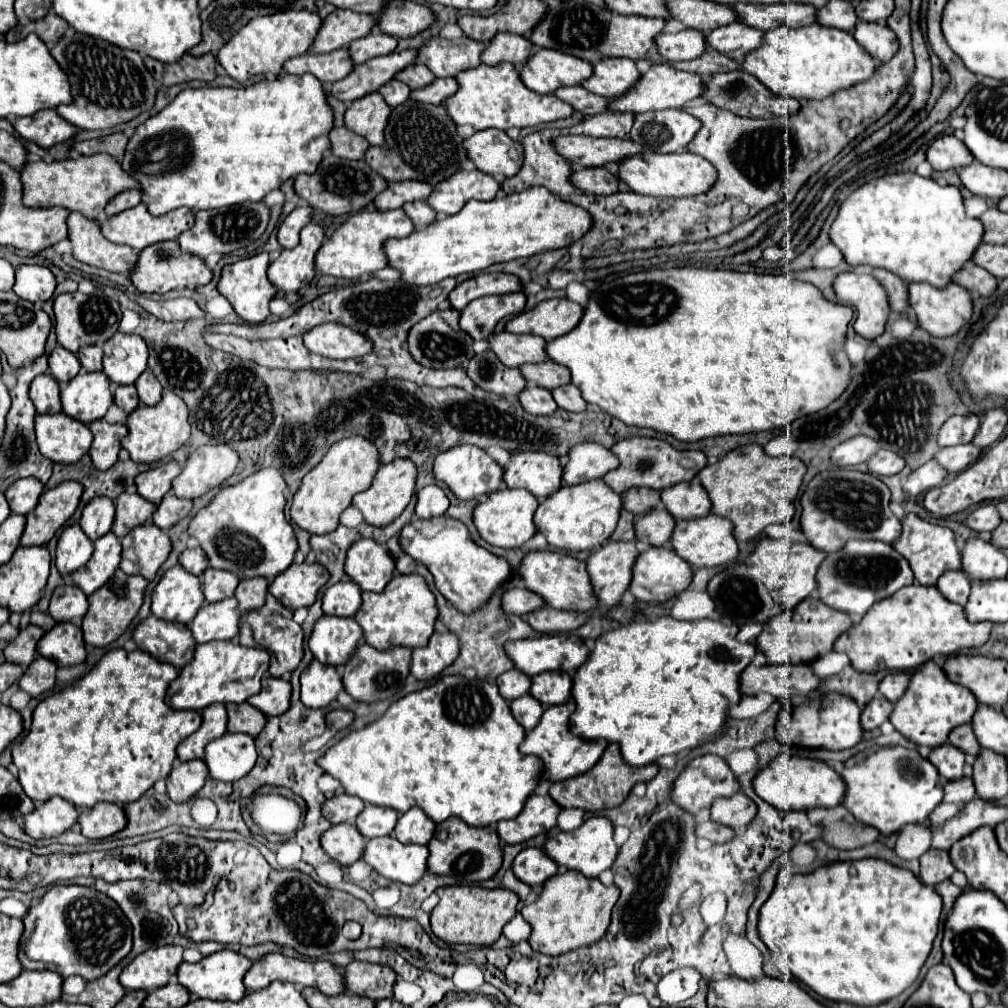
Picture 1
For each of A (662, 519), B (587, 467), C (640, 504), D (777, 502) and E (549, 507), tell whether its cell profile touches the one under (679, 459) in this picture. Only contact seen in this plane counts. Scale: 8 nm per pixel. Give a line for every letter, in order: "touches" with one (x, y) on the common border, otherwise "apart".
A: apart
B: touches (616, 467)
C: touches (642, 486)
D: touches (701, 470)
E: touches (611, 488)

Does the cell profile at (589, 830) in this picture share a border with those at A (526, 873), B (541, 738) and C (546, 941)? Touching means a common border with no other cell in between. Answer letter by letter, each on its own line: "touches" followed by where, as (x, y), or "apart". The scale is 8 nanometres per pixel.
A: touches (551, 858)
B: apart
C: touches (579, 873)

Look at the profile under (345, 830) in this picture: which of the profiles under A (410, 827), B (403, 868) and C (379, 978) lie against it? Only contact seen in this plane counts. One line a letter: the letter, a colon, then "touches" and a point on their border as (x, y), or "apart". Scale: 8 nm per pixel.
A: apart
B: touches (364, 849)
C: apart

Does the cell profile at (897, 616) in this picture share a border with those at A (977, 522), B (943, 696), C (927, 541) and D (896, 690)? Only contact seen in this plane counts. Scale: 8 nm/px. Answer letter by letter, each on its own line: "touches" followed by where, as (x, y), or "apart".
A: apart
B: touches (922, 665)
C: touches (924, 585)
D: touches (899, 670)

